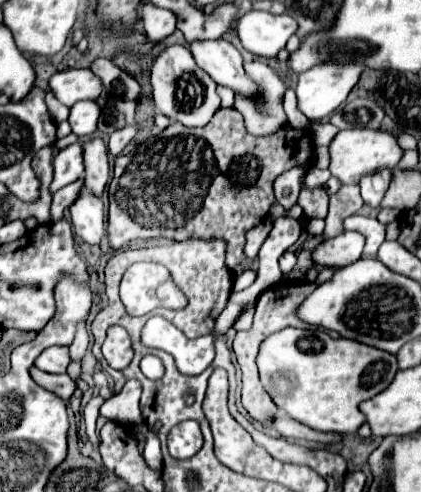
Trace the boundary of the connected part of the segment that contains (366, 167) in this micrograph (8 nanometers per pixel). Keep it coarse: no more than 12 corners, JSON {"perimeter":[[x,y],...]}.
{"perimeter":[[351,129],[329,145],[343,185],[395,169],[403,155],[387,131]]}

